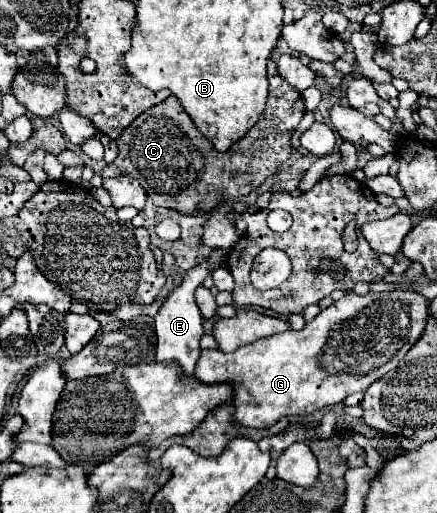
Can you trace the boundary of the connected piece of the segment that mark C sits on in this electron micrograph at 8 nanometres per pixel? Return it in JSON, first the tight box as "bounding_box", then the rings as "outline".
{"bounding_box":[102,59,304,215],"outline":[[[270,59],[267,62],[267,73],[269,96],[266,108],[264,113],[262,113],[262,117],[258,119],[258,123],[240,139],[240,151],[218,153],[216,149],[208,149],[210,147],[208,139],[198,133],[198,129],[190,121],[188,113],[182,109],[178,99],[172,95],[166,101],[162,101],[160,105],[154,105],[152,109],[148,109],[146,113],[136,117],[132,121],[132,125],[122,131],[120,139],[116,141],[116,145],[118,145],[118,157],[116,157],[114,163],[104,167],[102,175],[104,177],[132,175],[146,189],[146,193],[154,201],[154,205],[178,211],[182,215],[194,215],[196,211],[206,215],[206,213],[210,213],[222,201],[238,201],[240,197],[248,195],[250,191],[260,187],[268,177],[272,177],[290,159],[290,151],[292,151],[290,137],[292,137],[292,133],[296,131],[298,123],[304,117],[304,103],[302,103],[300,93],[278,75],[274,59]]]}

